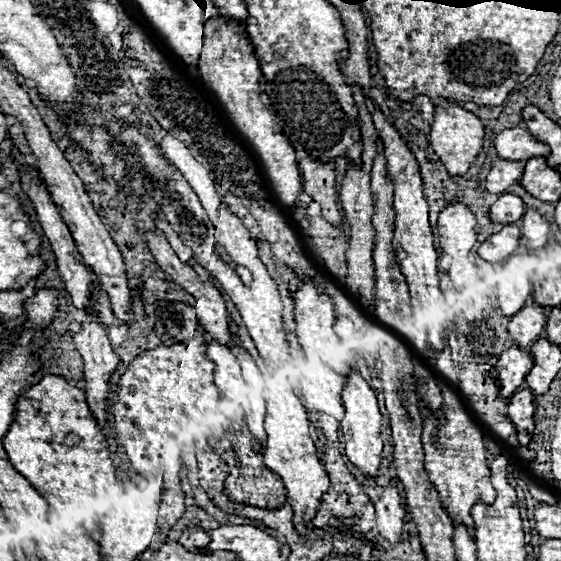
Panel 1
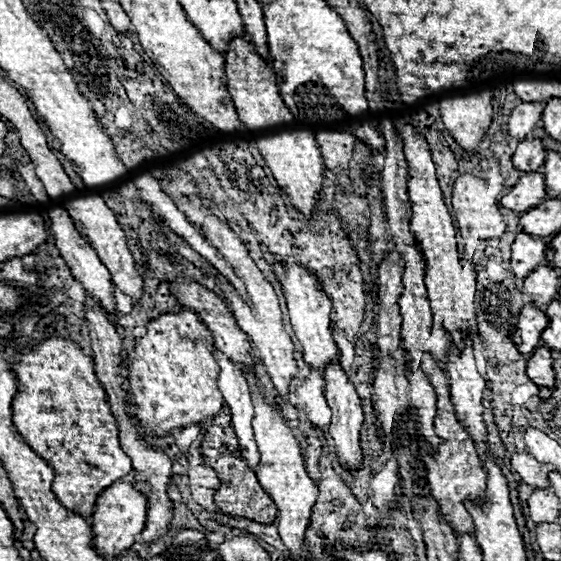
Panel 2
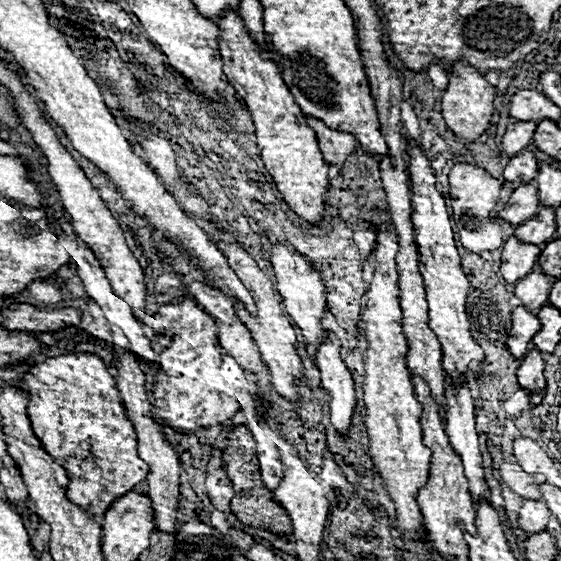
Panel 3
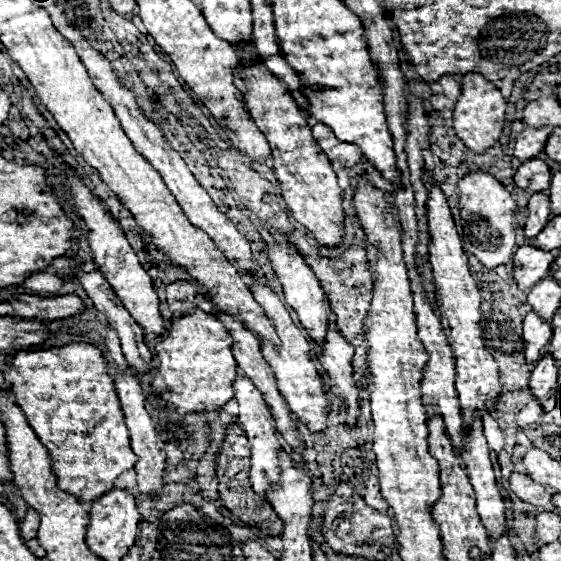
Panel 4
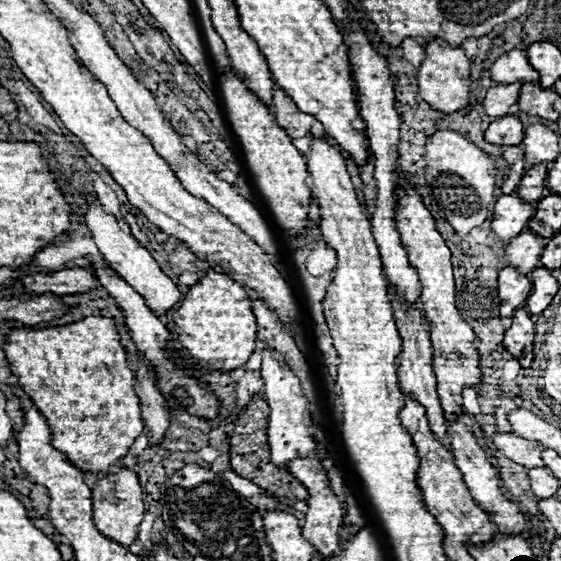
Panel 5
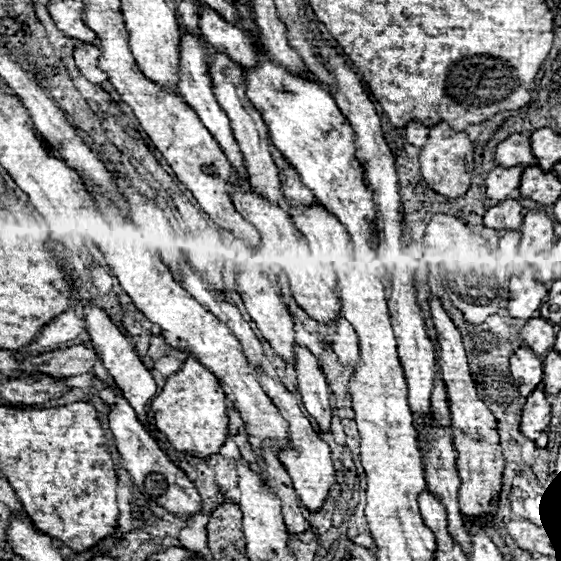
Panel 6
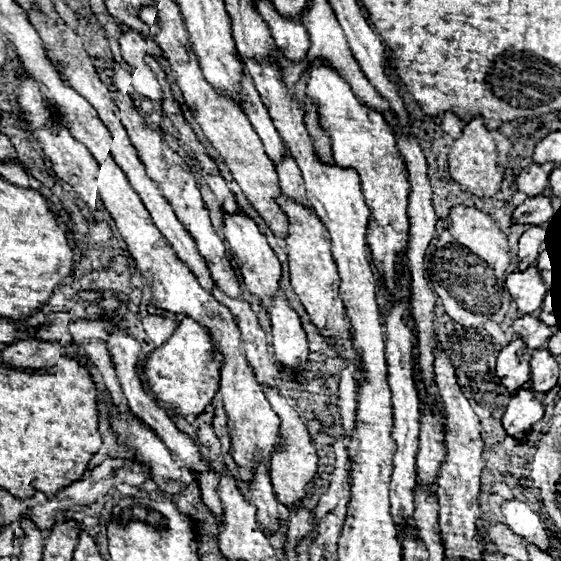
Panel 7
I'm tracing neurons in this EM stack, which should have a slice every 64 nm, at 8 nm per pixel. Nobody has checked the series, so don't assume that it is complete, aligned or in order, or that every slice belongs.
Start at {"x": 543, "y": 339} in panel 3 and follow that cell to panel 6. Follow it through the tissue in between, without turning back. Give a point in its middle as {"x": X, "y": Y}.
{"x": 557, "y": 371}

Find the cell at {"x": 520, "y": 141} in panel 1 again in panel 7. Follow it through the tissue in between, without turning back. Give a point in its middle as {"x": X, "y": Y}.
{"x": 555, "y": 148}

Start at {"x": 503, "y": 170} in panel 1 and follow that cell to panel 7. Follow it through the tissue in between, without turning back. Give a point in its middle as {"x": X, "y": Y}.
{"x": 535, "y": 178}

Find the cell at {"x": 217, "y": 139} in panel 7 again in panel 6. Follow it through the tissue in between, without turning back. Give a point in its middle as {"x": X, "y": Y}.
{"x": 175, "y": 128}

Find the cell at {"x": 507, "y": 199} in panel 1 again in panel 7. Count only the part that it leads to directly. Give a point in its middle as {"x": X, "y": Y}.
{"x": 535, "y": 211}

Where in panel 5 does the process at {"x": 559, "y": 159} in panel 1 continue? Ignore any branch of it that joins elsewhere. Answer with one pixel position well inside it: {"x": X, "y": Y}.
{"x": 553, "y": 64}

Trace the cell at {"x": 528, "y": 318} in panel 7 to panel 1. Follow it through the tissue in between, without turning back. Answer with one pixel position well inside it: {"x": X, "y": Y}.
{"x": 528, "y": 326}

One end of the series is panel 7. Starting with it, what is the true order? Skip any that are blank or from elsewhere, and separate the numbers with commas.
7, 6, 5, 4, 3, 2, 1

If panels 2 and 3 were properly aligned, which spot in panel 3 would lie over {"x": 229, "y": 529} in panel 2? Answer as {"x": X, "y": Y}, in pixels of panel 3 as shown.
{"x": 244, "y": 533}

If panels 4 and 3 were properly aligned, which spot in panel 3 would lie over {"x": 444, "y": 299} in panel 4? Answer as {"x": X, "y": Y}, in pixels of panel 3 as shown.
{"x": 434, "y": 289}

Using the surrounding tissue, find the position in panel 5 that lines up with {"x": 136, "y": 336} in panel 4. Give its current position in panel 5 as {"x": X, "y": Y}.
{"x": 144, "y": 305}

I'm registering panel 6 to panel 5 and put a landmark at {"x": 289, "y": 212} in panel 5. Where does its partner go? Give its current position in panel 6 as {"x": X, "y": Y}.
{"x": 313, "y": 286}

